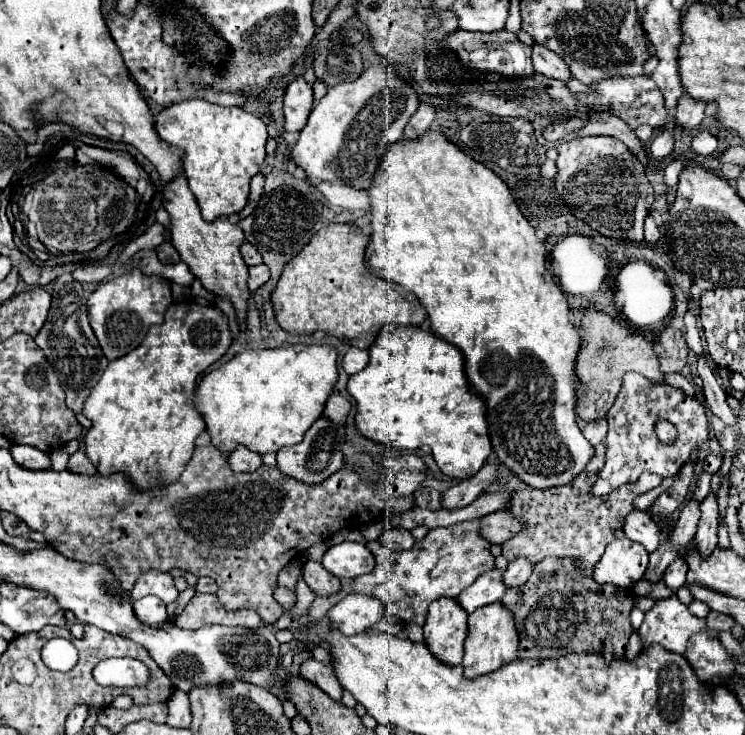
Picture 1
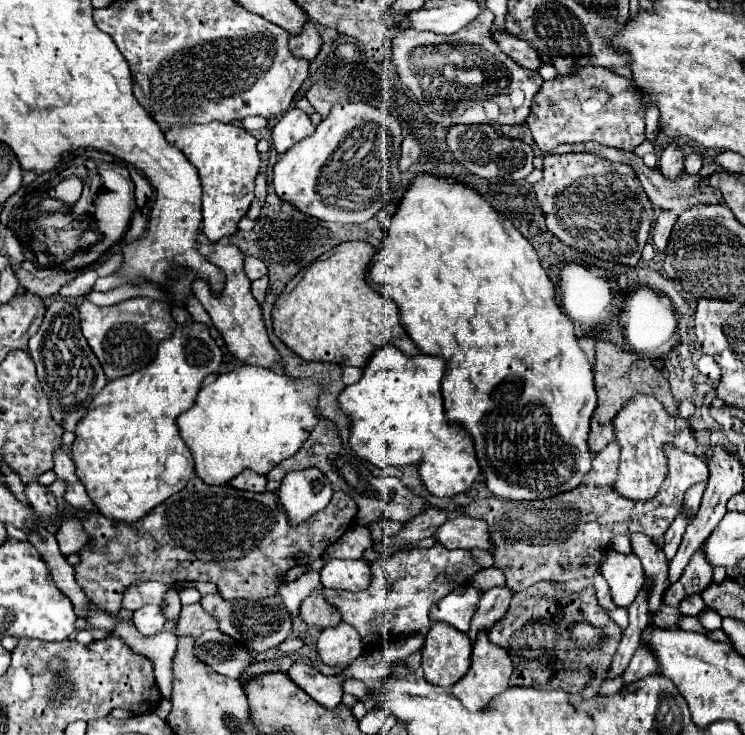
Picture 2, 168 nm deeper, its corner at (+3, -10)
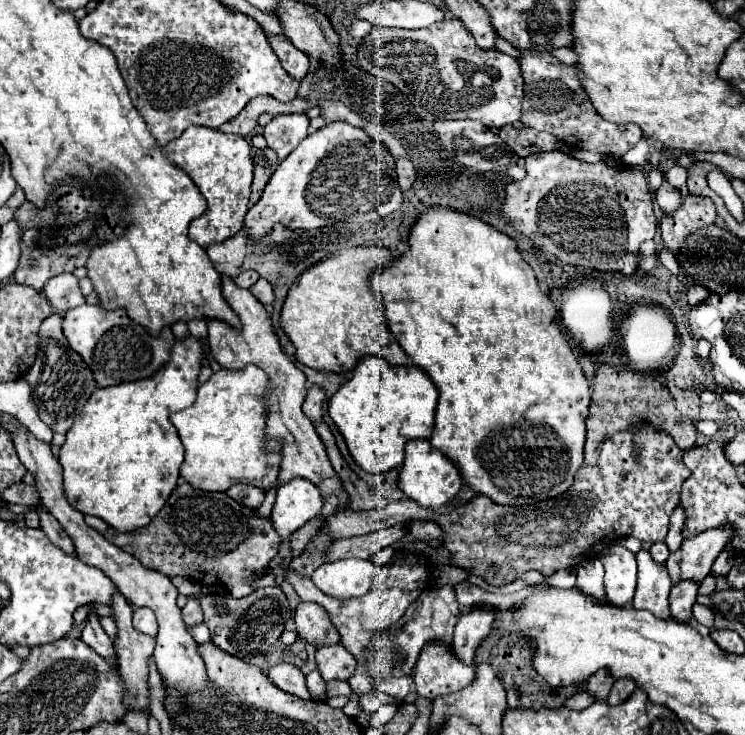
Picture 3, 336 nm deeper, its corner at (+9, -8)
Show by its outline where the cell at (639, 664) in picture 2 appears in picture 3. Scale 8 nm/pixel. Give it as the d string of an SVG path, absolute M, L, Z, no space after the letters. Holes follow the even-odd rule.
M620 678L614 682L614 686L612 686L612 692L610 692L610 696L608 696L608 704L620 704L620 702L624 702L632 692L636 689L636 684L631 678Z

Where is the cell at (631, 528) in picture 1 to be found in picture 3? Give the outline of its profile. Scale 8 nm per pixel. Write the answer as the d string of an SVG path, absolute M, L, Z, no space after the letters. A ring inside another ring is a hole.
M640 550L636 554L638 560L638 586L632 598L632 608L648 610L656 618L668 618L668 592L672 586L672 578L668 578L668 568L664 564L652 562L648 550Z

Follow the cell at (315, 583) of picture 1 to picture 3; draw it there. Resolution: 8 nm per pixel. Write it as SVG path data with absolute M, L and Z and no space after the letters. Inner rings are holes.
M300 602L294 612L294 622L298 636L302 636L306 642L314 646L340 642L338 630L330 622L328 612L316 602Z

